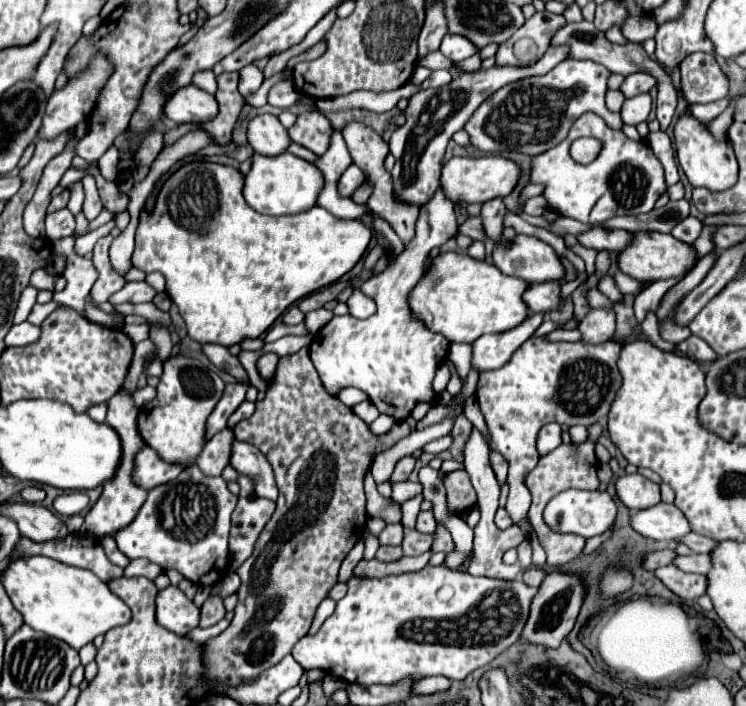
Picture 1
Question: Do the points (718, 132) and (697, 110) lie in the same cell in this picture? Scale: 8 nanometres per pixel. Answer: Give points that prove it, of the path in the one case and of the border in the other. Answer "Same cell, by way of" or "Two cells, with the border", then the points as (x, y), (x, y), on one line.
Two cells, with the border (707, 124), (710, 121), (716, 119), (718, 115), (721, 115), (729, 107), (730, 100)

